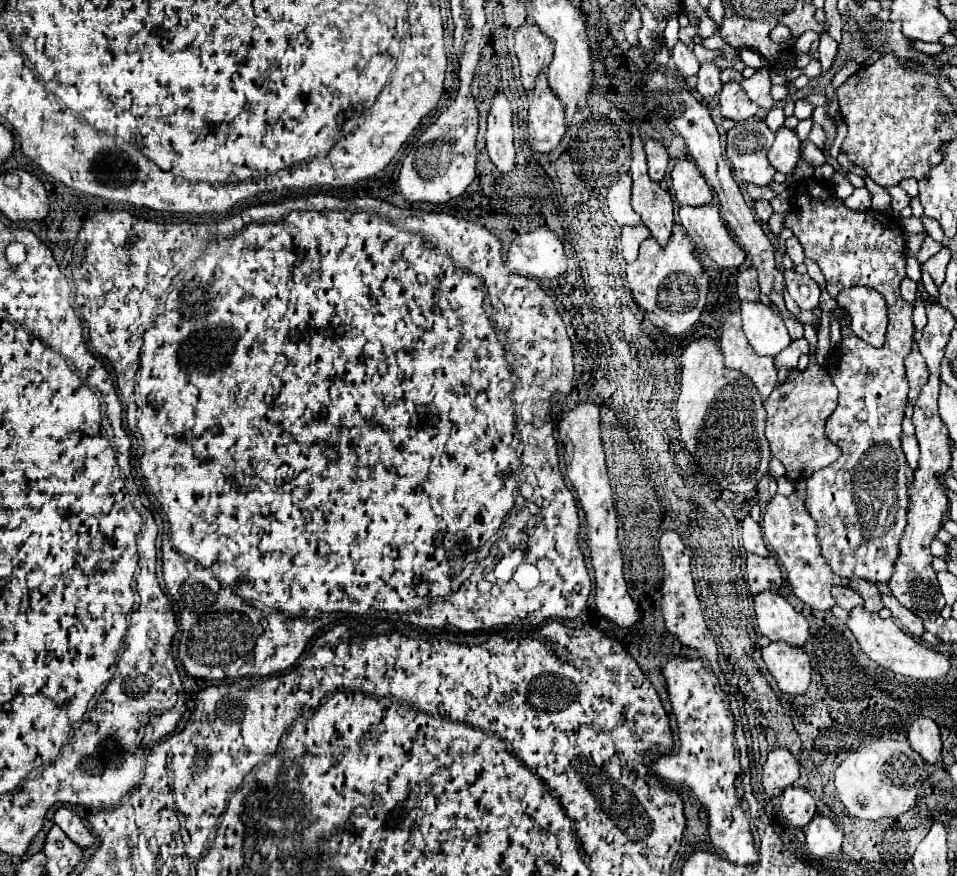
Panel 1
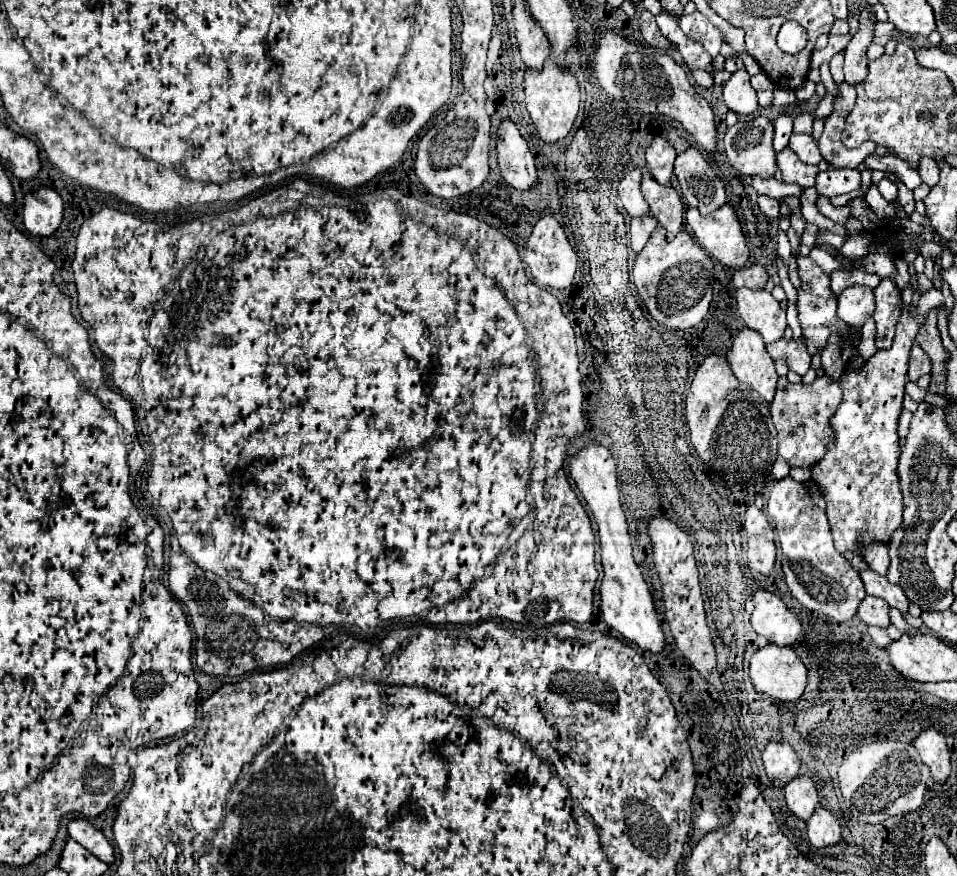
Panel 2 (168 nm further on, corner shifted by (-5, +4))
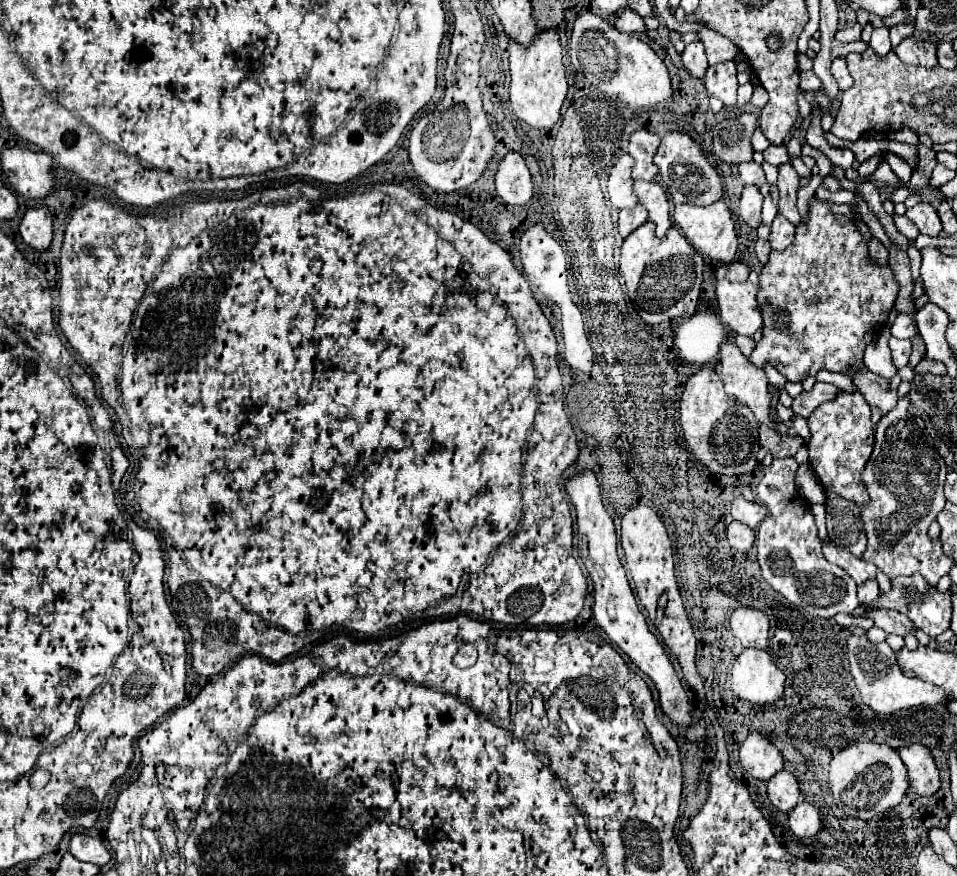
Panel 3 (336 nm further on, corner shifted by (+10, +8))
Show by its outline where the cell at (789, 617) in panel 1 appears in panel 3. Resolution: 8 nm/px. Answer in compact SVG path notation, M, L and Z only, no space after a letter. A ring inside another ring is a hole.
M741 606L731 614L731 630L735 638L747 648L767 650L769 646L769 616L763 610Z

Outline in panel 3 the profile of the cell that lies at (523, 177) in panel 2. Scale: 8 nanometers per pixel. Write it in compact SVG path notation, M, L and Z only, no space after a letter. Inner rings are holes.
M509 150L499 160L499 166L495 172L495 186L497 186L497 194L507 204L521 206L521 204L529 202L529 198L533 194L533 186L531 186L531 176L529 176L527 164L521 154Z

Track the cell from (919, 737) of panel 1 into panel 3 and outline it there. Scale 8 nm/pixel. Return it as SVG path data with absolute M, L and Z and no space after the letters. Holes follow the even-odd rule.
M909 744L899 748L899 756L909 770L909 784L921 796L935 794L939 790L939 768L933 760L933 754L923 744Z

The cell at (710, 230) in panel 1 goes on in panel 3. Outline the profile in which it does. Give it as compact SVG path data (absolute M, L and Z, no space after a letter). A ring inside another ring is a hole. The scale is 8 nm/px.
M719 200L719 202L711 204L711 206L689 206L689 204L675 206L673 220L675 220L677 228L681 230L681 234L703 256L707 256L707 258L711 258L715 262L723 262L723 264L729 264L735 258L735 252L737 252L735 222L733 222L731 212L729 212L729 208L725 206L723 200Z

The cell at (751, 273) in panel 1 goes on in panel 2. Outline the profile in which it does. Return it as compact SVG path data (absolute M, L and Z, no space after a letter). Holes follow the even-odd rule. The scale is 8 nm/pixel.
M760 264L740 268L732 276L732 284L736 288L744 288L746 286L746 288L752 288L752 290L760 290L760 288L764 288L766 282L768 282L768 272Z

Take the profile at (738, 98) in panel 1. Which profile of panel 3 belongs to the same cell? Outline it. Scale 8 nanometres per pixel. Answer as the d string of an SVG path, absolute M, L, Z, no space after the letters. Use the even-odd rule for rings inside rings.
M721 62L707 68L705 86L709 96L719 98L725 106L735 106L737 102L737 70L735 62Z

